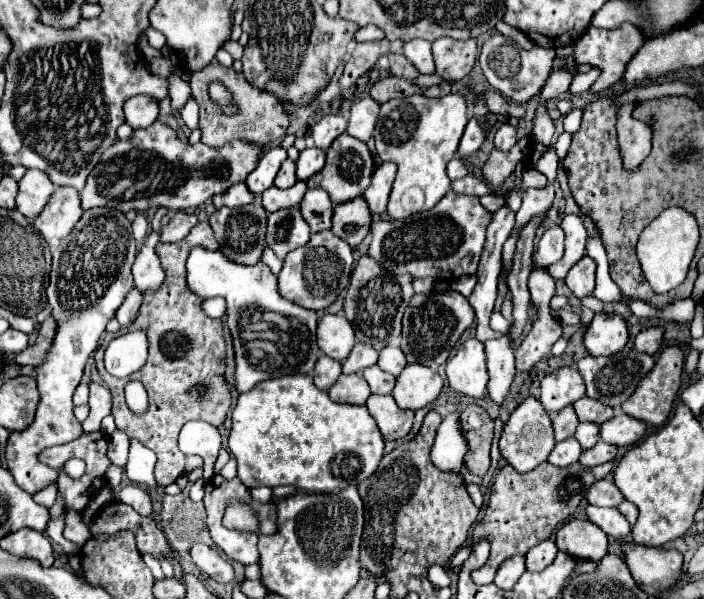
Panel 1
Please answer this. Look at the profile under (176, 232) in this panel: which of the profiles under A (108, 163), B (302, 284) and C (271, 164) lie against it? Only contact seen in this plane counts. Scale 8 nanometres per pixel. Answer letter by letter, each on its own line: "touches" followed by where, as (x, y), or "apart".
A: touches (183, 210)
B: apart
C: apart

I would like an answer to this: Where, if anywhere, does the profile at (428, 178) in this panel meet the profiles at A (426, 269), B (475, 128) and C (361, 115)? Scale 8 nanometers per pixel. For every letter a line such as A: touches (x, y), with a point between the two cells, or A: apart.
A: touches (422, 210)
B: touches (462, 136)
C: touches (376, 120)

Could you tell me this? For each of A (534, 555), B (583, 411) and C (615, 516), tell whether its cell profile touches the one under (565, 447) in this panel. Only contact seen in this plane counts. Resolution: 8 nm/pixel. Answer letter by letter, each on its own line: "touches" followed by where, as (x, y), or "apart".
A: apart
B: apart
C: apart

